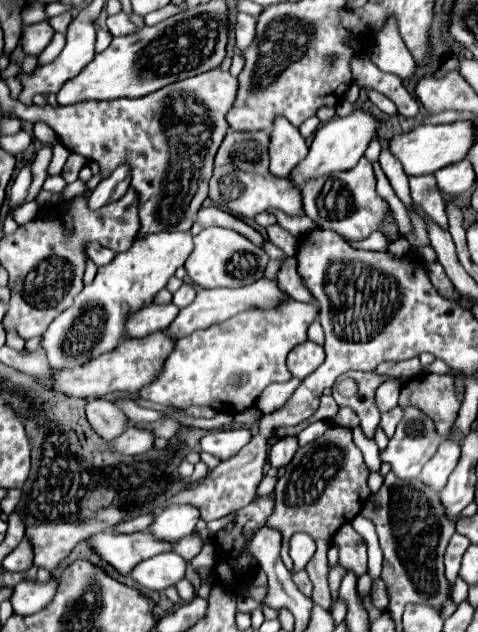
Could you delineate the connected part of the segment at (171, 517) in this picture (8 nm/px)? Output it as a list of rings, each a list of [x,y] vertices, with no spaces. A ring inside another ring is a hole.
[[[172,504],[162,514],[156,516],[150,532],[166,542],[178,542],[184,536],[190,536],[200,520],[200,510],[192,504]]]

